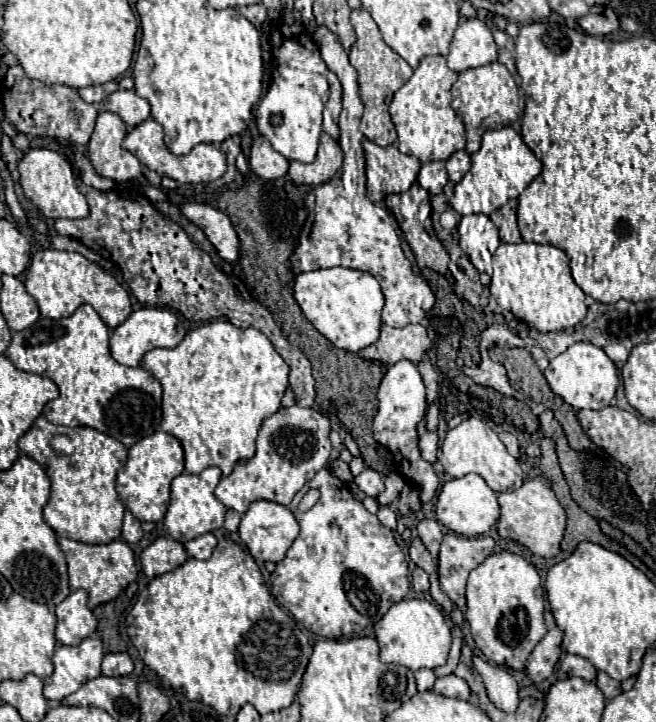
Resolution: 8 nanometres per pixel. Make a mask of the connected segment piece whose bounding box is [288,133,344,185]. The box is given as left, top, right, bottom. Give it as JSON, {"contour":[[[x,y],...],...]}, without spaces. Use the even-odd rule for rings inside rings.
{"contour":[[[322,133],[316,161],[308,163],[308,165],[292,161],[290,169],[288,169],[288,177],[298,185],[302,185],[302,183],[322,185],[322,183],[330,181],[342,169],[342,161],[344,161],[344,153],[342,153],[338,141],[328,137],[328,133]]]}

